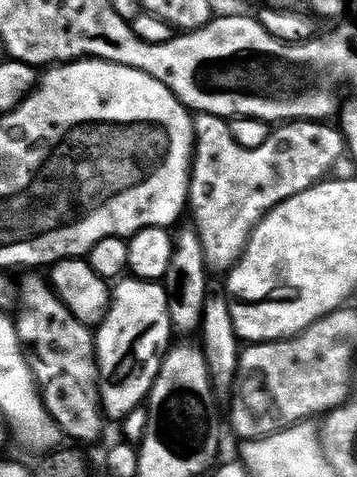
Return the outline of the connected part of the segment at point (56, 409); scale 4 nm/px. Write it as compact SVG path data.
M30 273L26 280L20 283L21 310L16 315L18 338L24 344L29 358L32 360L34 382L40 388L42 406L47 414L54 419L54 423L67 440L75 439L78 443L94 443L102 435L104 412L102 398L98 392L98 354L94 351L95 332L87 324L82 323L73 315L41 274Z

